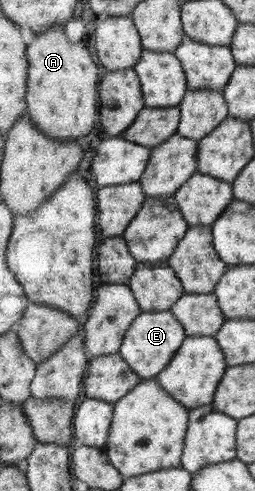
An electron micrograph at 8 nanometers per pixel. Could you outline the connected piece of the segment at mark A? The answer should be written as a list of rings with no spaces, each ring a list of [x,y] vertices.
[[[54,26],[35,35],[32,43],[27,49],[29,58],[29,83],[28,95],[28,116],[34,117],[34,123],[37,128],[41,129],[46,135],[52,138],[63,139],[63,141],[74,141],[86,137],[96,123],[96,109],[98,109],[98,92],[100,75],[98,75],[98,65],[94,63],[88,47],[84,45],[81,39],[76,44],[70,43],[66,37],[64,26]]]

